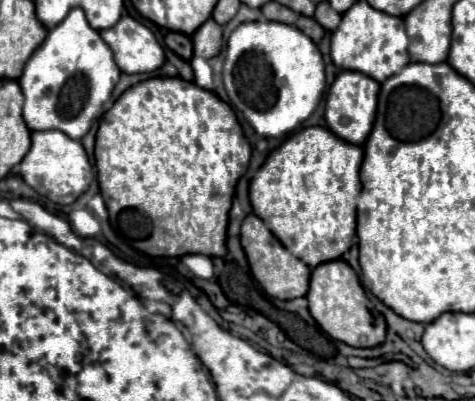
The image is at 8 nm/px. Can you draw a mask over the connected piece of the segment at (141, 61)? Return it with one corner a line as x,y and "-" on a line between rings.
132,16
120,18
114,28
102,30
100,36
114,52
114,60
124,74
154,72
164,64
164,50
154,34

